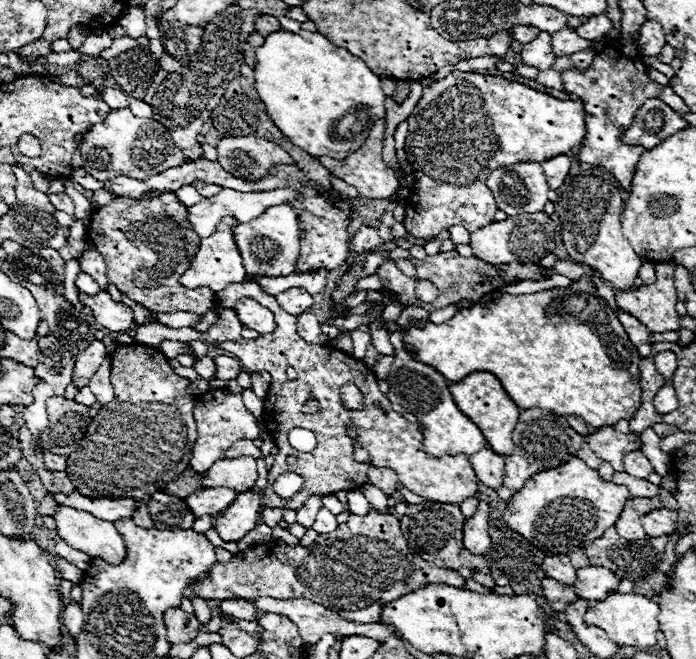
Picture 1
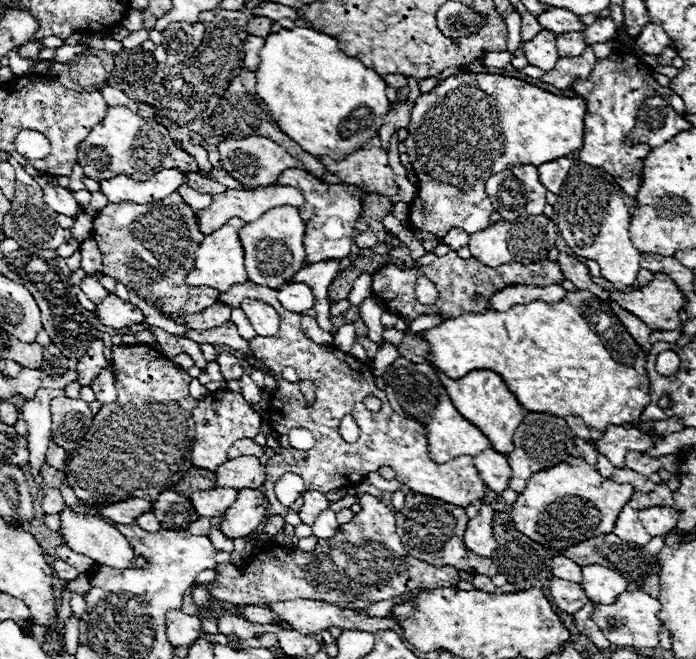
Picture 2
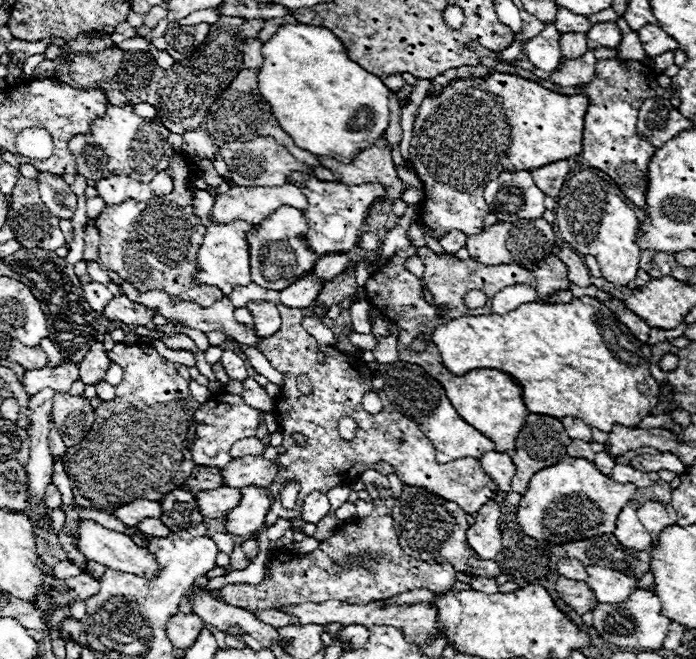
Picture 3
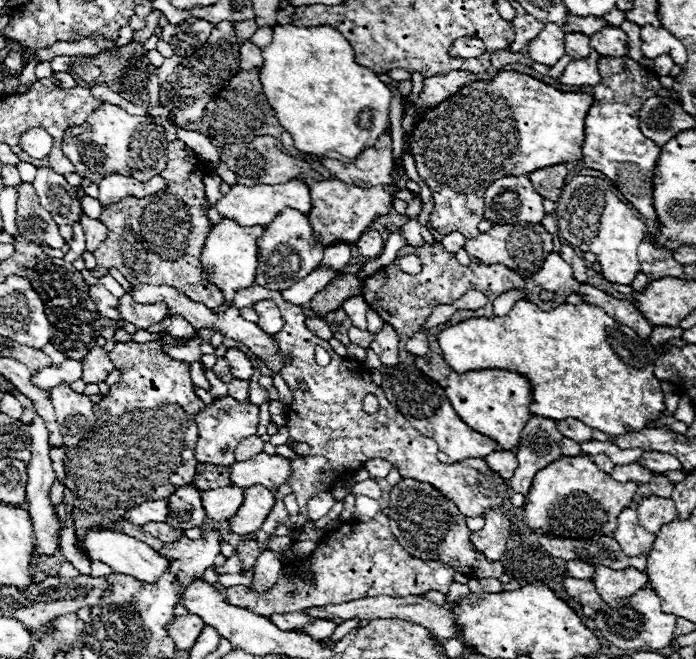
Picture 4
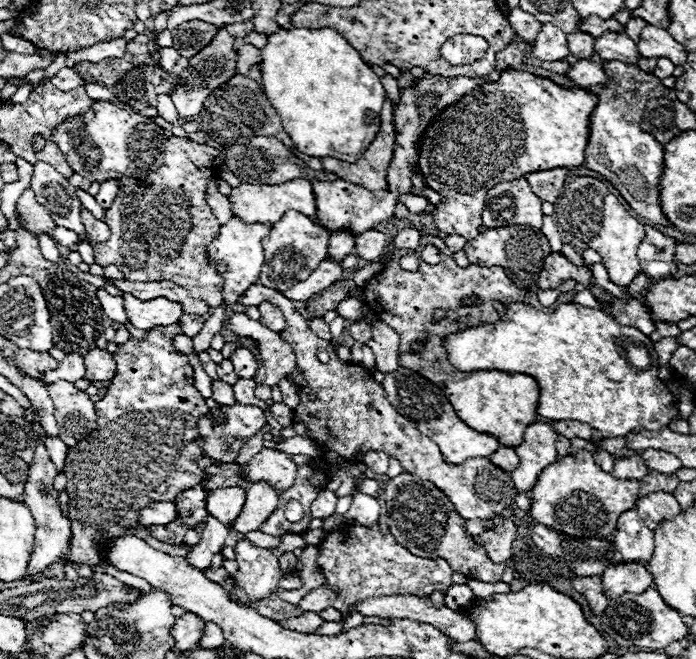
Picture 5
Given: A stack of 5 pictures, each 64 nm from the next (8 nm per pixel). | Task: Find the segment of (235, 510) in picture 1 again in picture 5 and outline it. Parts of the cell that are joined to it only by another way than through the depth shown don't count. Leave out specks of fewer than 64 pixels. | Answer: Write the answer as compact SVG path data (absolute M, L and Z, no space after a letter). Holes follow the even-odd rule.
M256 482L256 484L248 486L246 494L248 494L248 498L246 498L246 506L242 510L244 514L240 512L240 518L232 524L232 528L242 534L260 530L260 526L276 510L278 500L280 500L278 490L274 490L268 482Z

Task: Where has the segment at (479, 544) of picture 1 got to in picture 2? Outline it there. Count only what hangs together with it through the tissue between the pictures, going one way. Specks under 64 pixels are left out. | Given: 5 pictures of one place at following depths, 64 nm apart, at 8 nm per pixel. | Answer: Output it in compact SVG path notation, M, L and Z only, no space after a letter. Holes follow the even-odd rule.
M484 502L476 518L468 522L468 528L464 532L464 544L468 546L468 550L484 558L490 558L498 548L498 542L492 532L492 520L494 520L494 506L490 502Z

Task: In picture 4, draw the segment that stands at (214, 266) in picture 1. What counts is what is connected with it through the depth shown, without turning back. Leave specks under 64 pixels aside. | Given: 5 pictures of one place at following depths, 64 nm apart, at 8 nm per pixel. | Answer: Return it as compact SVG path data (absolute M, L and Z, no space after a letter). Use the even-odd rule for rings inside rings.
M222 220L220 224L214 224L212 232L206 238L206 246L202 250L202 266L204 276L210 278L226 298L226 304L230 306L234 300L234 294L242 288L248 288L256 280L256 266L258 266L258 246L256 240L260 234L264 234L264 226L240 226L236 222Z

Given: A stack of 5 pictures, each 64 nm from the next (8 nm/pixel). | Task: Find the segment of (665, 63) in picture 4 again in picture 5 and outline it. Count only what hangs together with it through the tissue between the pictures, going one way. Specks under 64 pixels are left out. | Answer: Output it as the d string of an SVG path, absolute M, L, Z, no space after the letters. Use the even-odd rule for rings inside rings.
M658 58L658 64L654 68L656 78L660 78L660 80L668 78L668 76L672 76L672 72L674 72L674 64L670 60L666 60L666 58Z

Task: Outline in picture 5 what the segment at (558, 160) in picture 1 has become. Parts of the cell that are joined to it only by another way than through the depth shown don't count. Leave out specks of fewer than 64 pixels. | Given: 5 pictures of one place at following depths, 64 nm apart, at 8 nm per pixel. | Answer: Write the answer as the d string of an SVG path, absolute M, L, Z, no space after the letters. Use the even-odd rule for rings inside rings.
M556 168L556 170L542 170L542 172L532 172L526 174L528 184L532 192L544 200L544 202L556 202L558 196L562 194L564 180L566 180L566 168Z

